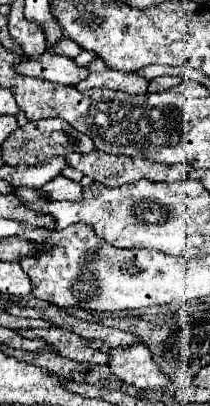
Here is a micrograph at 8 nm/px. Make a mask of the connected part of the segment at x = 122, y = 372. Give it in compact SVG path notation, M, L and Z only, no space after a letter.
M96 340L90 342L90 346L110 354L112 372L126 384L132 384L142 390L156 390L170 384L170 378L166 378L166 374L162 374L162 368L156 366L146 344L110 348L102 340Z

